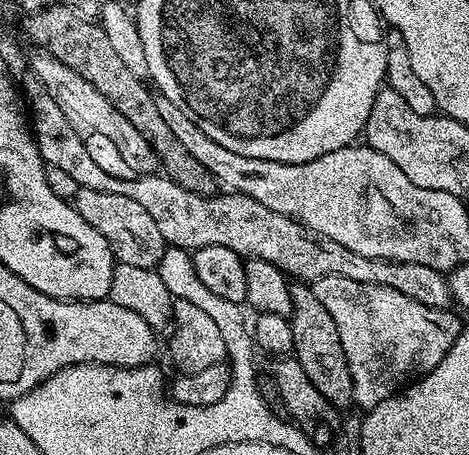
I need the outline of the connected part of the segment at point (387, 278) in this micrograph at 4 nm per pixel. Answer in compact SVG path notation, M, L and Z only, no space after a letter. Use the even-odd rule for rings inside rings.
M25 76L22 92L30 109L30 127L45 164L66 170L66 174L70 174L70 178L74 178L74 182L78 182L82 188L106 190L110 194L126 194L126 198L134 198L134 202L140 203L150 214L150 218L158 222L158 230L162 230L165 245L187 250L202 246L226 246L226 250L234 250L242 258L274 262L274 266L283 270L285 276L300 282L315 282L327 276L341 276L354 278L354 282L390 286L426 306L448 308L453 303L445 273L421 264L399 264L393 260L362 258L362 254L354 254L354 250L346 250L330 238L317 236L297 220L270 210L262 206L262 202L254 202L254 198L249 196L239 196L237 192L199 196L171 182L148 184L152 182L144 178L123 180L120 176L111 176L88 153L88 148L84 145L87 143L76 133L74 126L66 122L66 114L62 114L58 102L50 98L50 94L36 81L35 76Z

